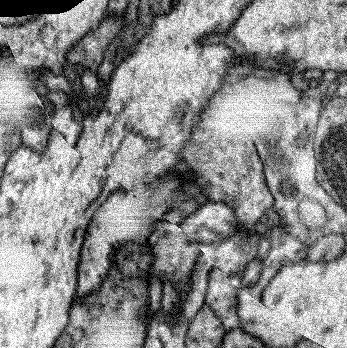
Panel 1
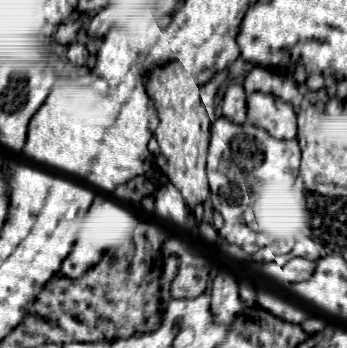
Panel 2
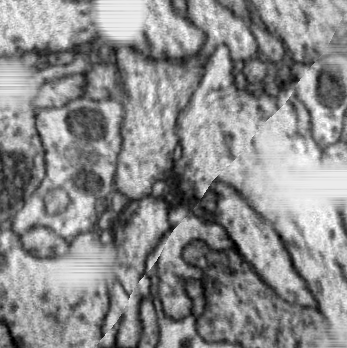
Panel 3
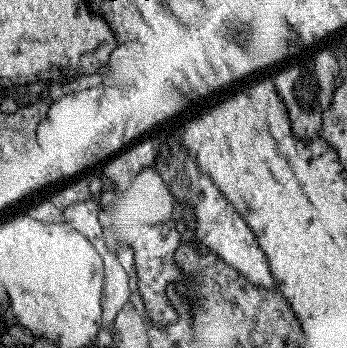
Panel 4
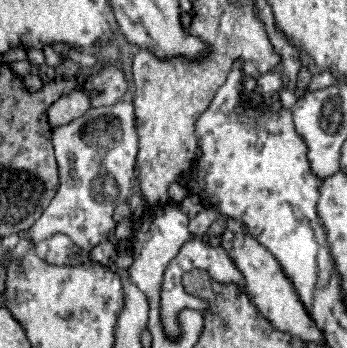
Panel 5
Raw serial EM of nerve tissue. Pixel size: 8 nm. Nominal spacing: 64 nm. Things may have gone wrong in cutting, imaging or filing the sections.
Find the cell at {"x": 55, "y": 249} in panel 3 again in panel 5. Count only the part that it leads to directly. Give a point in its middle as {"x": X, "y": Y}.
{"x": 59, "y": 250}

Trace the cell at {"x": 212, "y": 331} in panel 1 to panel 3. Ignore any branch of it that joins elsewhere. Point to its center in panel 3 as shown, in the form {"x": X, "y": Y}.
{"x": 149, "y": 342}

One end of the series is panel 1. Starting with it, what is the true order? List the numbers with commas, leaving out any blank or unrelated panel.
1, 4, 2, 3, 5

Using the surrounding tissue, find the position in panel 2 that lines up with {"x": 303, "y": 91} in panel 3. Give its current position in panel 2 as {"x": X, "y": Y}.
{"x": 42, "y": 95}

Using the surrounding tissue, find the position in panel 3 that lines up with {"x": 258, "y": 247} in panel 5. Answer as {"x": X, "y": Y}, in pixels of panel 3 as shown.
{"x": 256, "y": 215}

